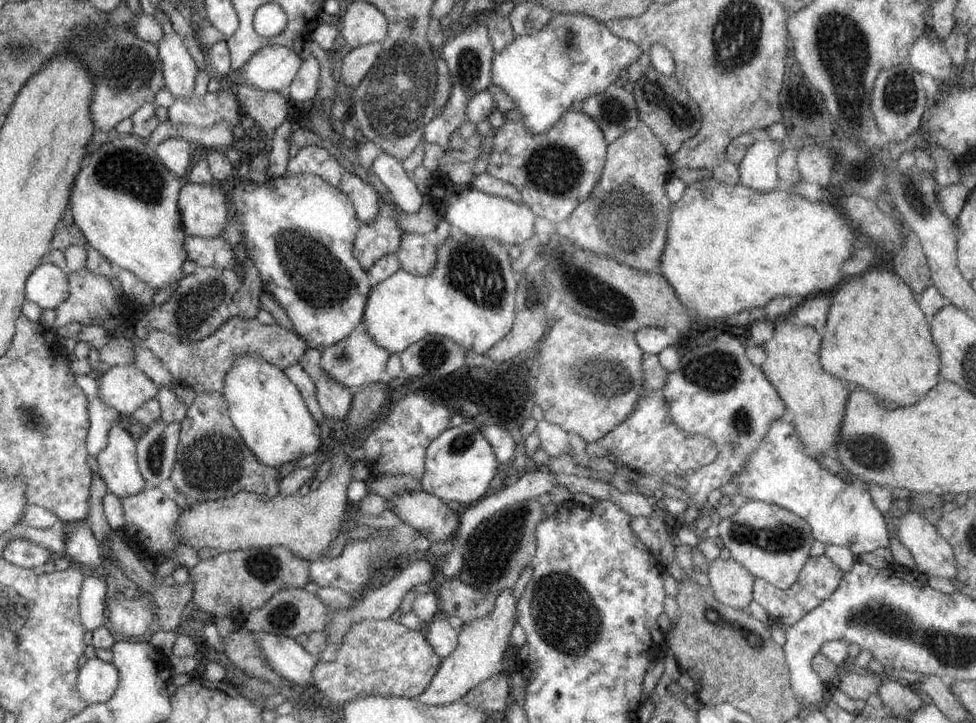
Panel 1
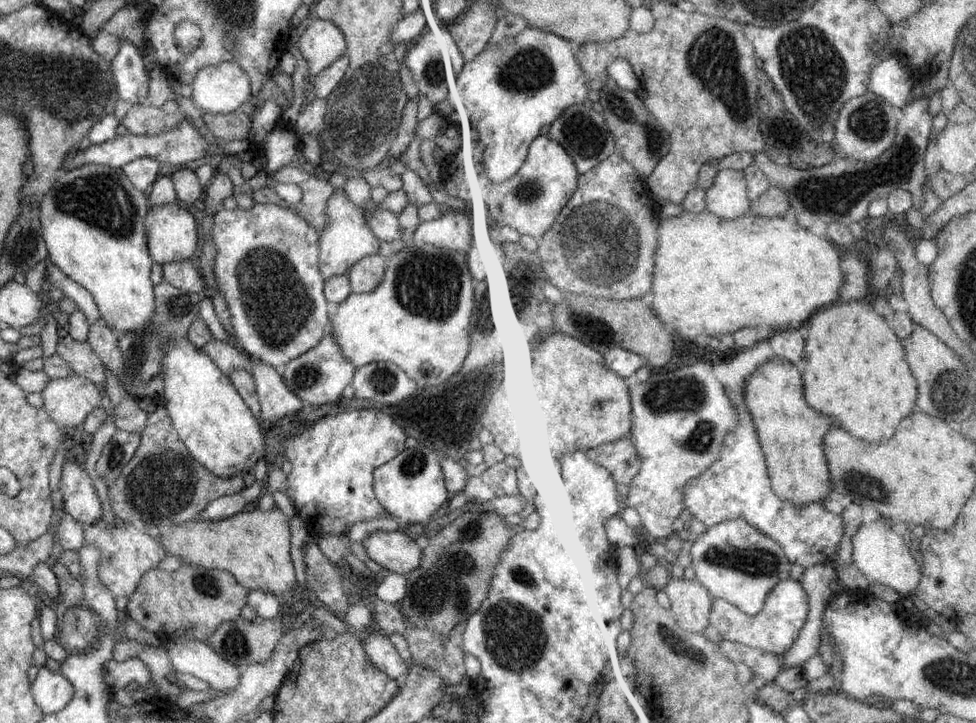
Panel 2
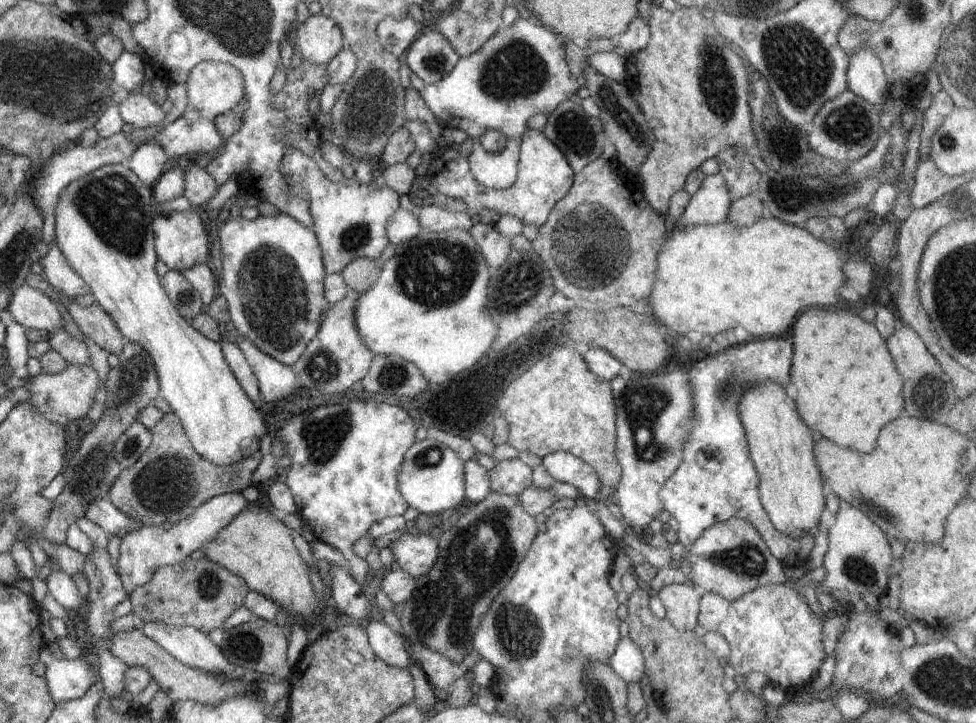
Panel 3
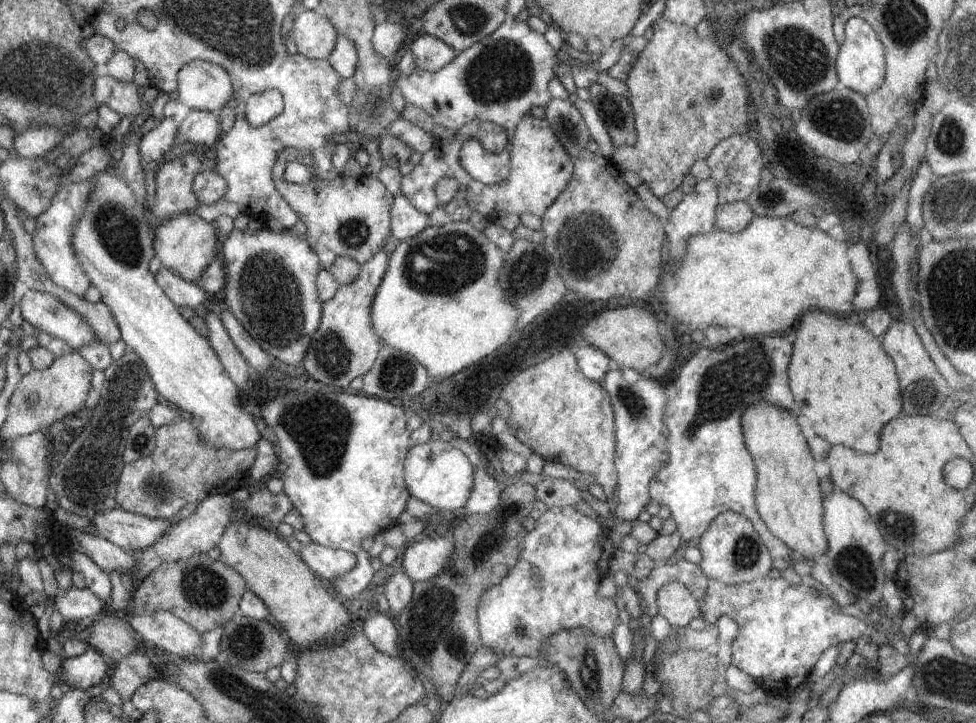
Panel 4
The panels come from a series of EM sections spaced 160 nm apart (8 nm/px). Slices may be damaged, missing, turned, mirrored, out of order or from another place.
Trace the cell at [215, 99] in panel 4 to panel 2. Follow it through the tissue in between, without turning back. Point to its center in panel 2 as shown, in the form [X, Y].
[225, 88]

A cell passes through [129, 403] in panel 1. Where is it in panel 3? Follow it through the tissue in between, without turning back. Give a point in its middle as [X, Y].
[62, 398]

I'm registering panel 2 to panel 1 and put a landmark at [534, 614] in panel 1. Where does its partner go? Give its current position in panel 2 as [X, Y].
[486, 639]

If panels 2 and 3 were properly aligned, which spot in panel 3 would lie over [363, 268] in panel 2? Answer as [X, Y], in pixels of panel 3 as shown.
[367, 267]

